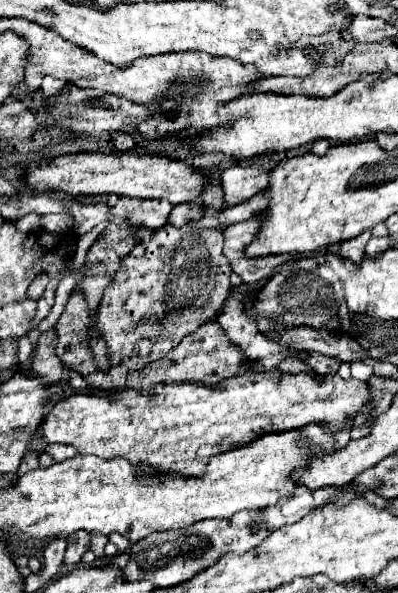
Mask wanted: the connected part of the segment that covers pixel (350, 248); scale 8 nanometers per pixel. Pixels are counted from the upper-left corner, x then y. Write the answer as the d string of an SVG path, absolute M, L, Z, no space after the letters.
M365 231L363 235L359 235L359 237L355 237L355 239L351 239L351 241L345 241L345 243L341 243L341 249L339 249L339 255L343 255L345 259L353 259L357 265L359 265L359 261L363 259L363 255L365 255L365 251L361 251L361 245L365 245L367 241L369 241L369 231Z

